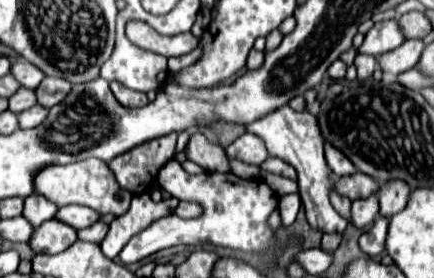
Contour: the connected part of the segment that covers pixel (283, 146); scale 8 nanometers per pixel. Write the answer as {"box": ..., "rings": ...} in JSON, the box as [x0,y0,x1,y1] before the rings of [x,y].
{"box":[247,106,347,234],"rings":[[[283,106],[269,116],[253,122],[247,126],[251,134],[257,134],[263,138],[269,156],[277,156],[285,162],[289,162],[299,176],[299,196],[305,206],[307,222],[313,230],[319,230],[323,234],[343,234],[347,228],[347,220],[343,220],[335,208],[331,208],[329,192],[331,192],[331,170],[323,156],[323,136],[319,130],[319,122],[309,112],[295,112],[289,106]]]}

